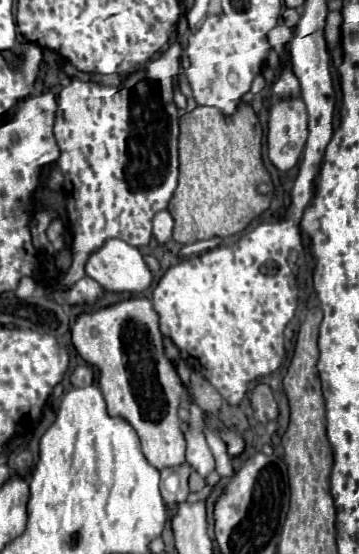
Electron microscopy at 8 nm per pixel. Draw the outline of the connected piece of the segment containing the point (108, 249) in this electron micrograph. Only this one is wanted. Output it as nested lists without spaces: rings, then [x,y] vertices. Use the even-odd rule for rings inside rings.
[[[117,238],[107,240],[103,248],[89,256],[85,272],[109,292],[141,294],[153,282],[153,274],[141,252]]]

